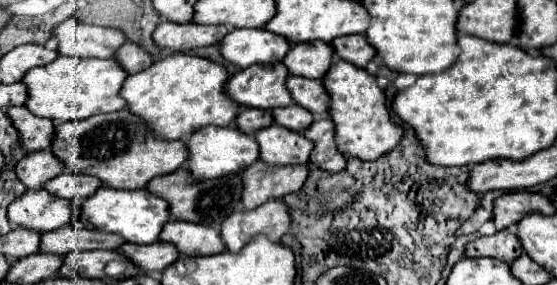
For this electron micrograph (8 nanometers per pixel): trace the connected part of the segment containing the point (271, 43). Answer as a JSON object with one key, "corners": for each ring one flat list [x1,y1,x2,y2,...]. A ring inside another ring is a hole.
{"corners":[[236,28,224,36,220,50,228,62,248,68,252,64,282,62,290,50,290,42,266,28]]}

